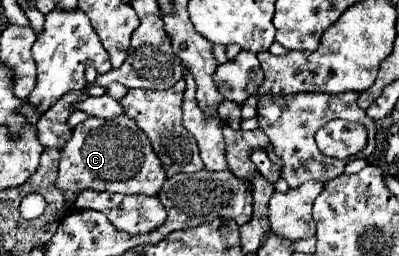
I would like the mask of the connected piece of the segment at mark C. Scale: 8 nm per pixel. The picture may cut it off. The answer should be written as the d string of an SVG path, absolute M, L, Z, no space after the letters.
M119 116L115 120L87 118L83 124L73 128L73 136L61 150L59 162L59 188L65 192L67 204L73 206L75 192L71 188L91 188L121 194L149 194L155 196L167 174L161 160L153 152L153 146L143 130L137 128L135 120L129 116Z

